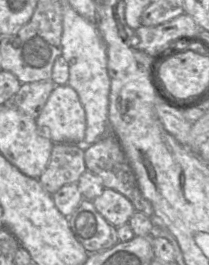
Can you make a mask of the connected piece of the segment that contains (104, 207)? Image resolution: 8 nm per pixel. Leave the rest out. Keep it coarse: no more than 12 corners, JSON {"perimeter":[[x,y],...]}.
{"perimeter":[[104,188],[92,202],[116,228],[136,211],[124,195]]}

